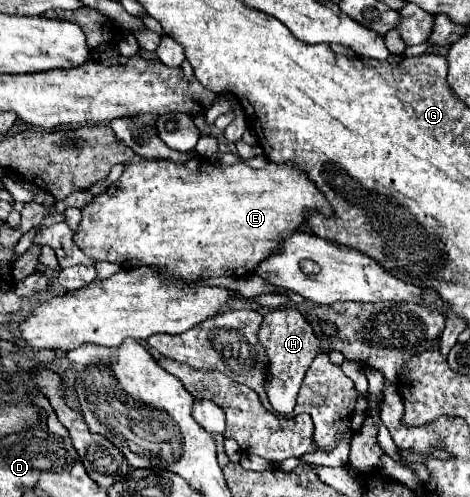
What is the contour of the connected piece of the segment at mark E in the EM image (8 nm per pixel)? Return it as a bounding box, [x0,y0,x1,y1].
[73,156,333,282]

